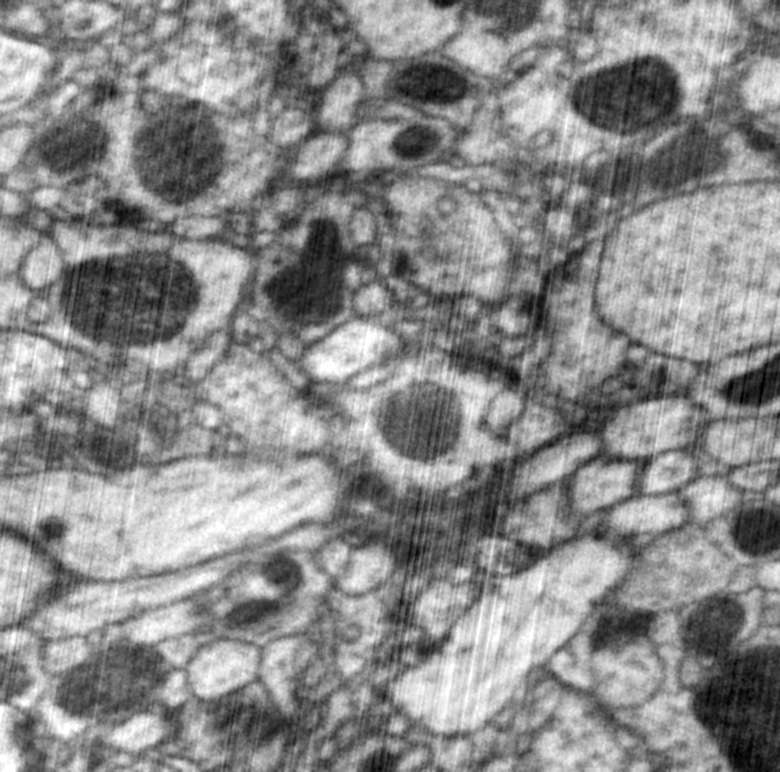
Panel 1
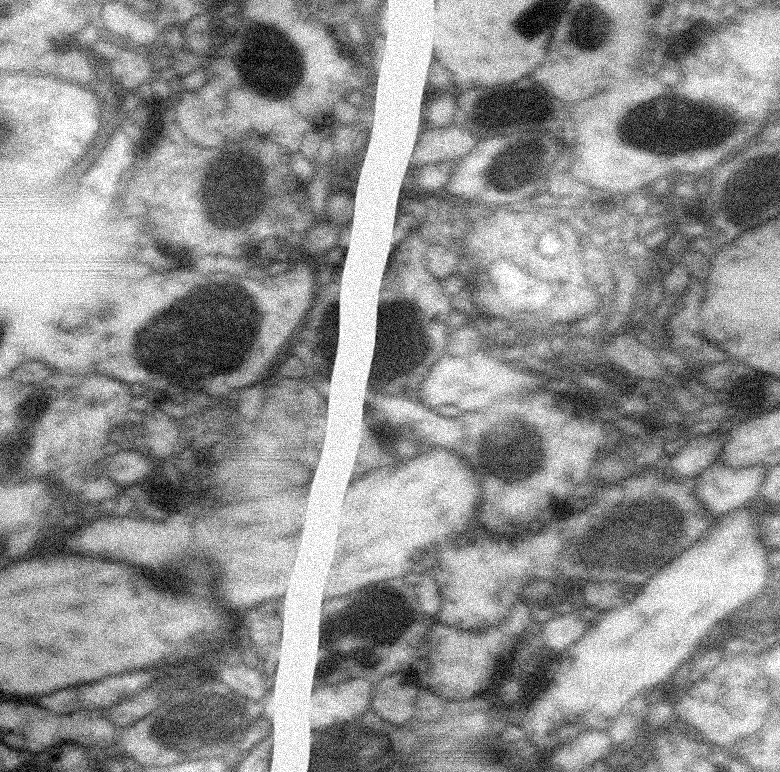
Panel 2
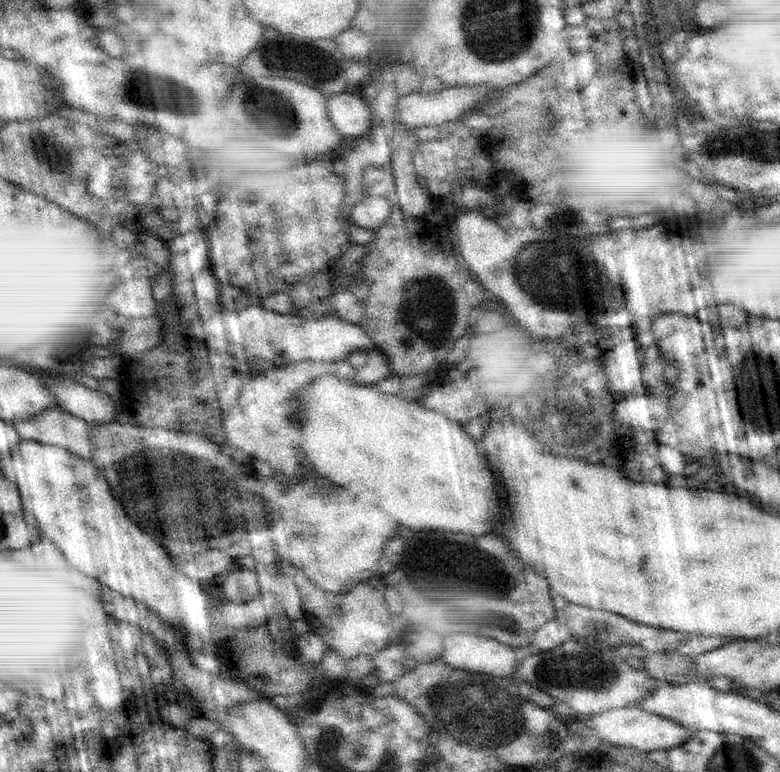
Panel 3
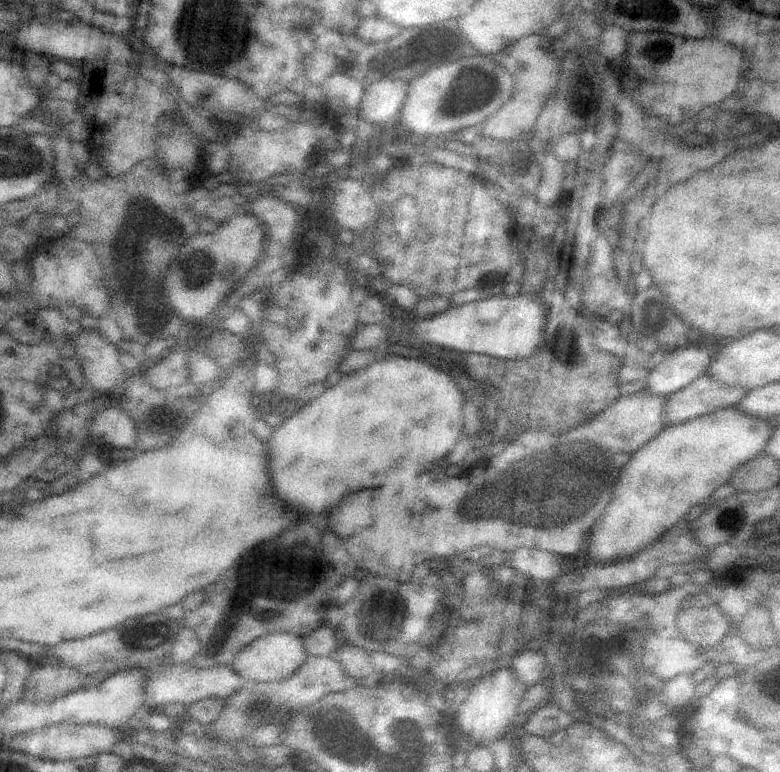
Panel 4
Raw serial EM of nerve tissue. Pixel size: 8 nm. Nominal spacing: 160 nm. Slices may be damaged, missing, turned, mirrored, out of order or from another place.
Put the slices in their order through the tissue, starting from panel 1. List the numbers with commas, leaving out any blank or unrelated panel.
1, 2, 3, 4

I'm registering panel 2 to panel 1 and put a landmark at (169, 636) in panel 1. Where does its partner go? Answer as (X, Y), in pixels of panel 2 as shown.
(241, 673)

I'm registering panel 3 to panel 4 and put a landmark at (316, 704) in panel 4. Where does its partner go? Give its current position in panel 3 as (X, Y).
(424, 705)

